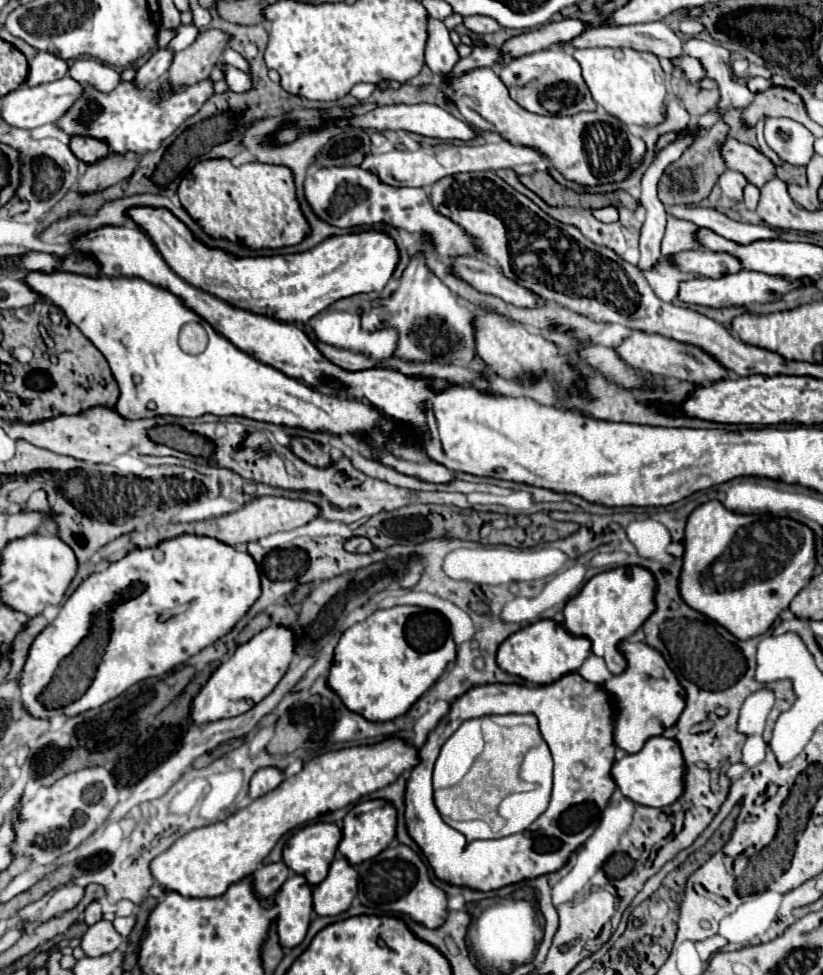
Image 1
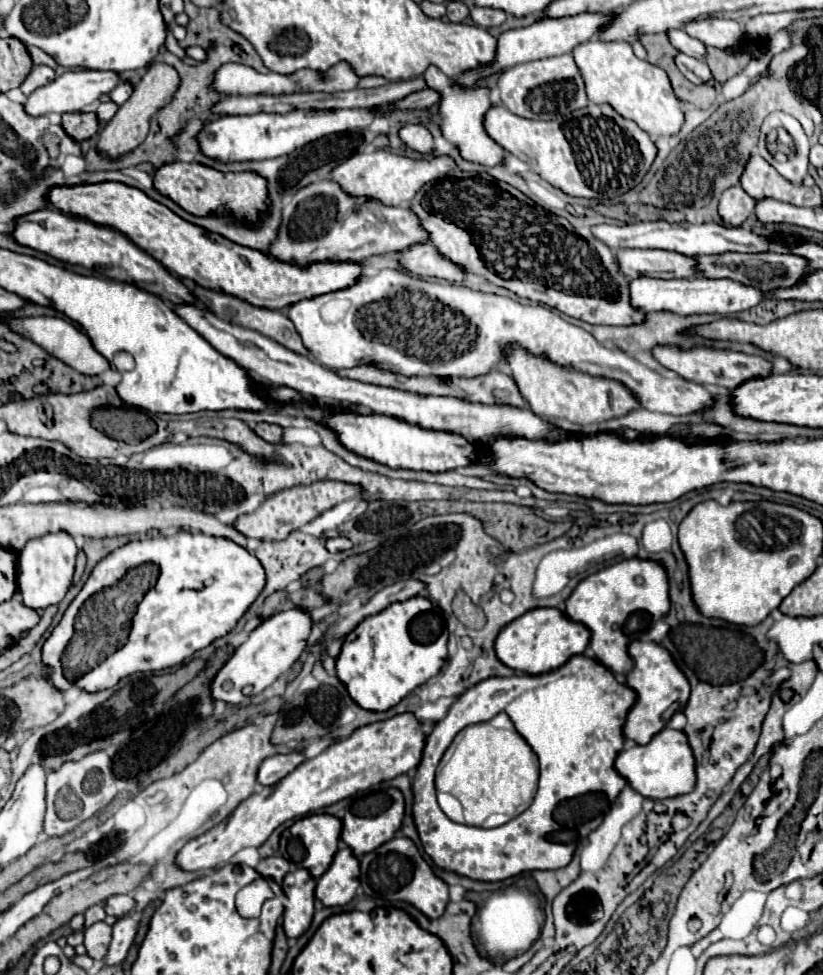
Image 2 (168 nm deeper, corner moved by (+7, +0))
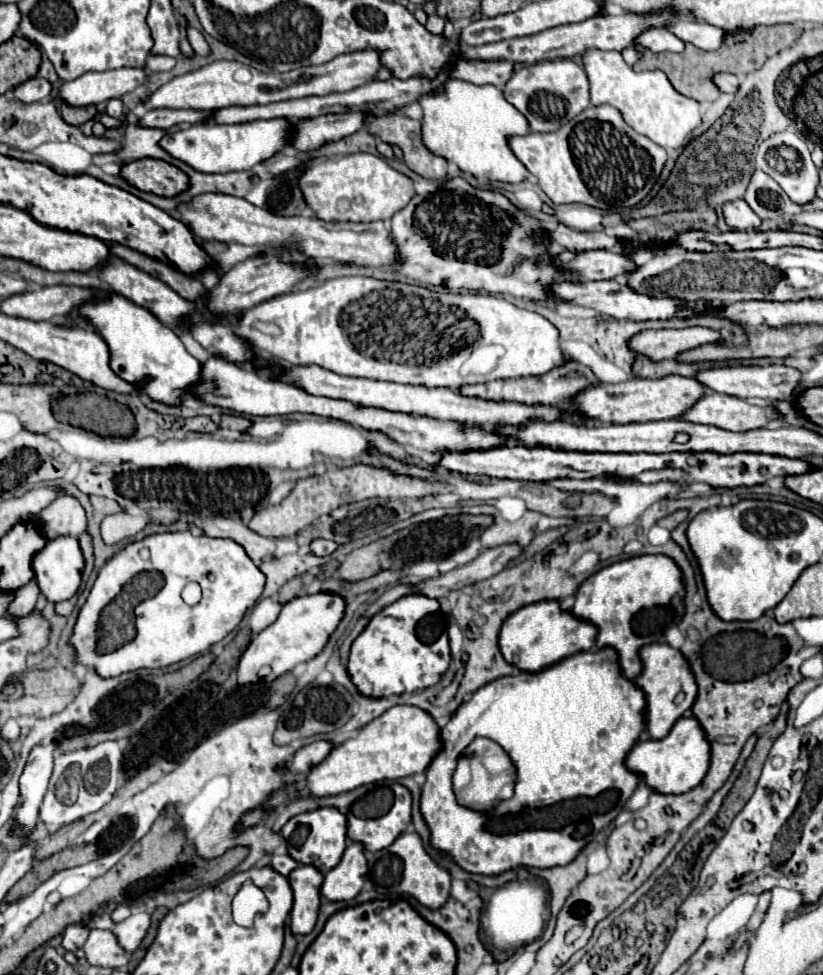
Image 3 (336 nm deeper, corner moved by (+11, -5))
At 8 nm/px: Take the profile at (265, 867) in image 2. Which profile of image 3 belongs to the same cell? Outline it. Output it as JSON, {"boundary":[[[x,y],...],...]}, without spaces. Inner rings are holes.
{"boundary":[[[273,854],[271,856],[271,862],[269,862],[271,868],[275,868],[275,872],[283,874],[283,876],[289,876],[291,870],[295,870],[299,864],[295,860],[289,858],[289,854]]]}

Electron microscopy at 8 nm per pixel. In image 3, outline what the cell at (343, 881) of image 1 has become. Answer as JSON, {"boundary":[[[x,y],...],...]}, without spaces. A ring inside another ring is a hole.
{"boundary":[[[353,842],[345,848],[341,862],[325,874],[321,894],[331,902],[353,900],[361,892],[365,876],[367,876],[367,860],[363,854],[363,844]]]}

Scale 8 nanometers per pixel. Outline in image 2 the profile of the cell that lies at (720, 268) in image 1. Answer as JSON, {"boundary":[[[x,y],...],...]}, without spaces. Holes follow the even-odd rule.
{"boundary":[[[619,249],[615,253],[619,271],[627,279],[637,277],[693,277],[695,261],[673,251],[643,251],[643,249]]]}

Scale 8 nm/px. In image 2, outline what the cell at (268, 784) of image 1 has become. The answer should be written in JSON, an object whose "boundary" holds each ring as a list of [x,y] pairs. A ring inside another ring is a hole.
{"boundary":[[[291,751],[287,755],[273,755],[267,757],[259,767],[259,783],[261,785],[273,785],[285,775],[289,775],[297,765],[305,761],[305,755],[299,751]]]}

